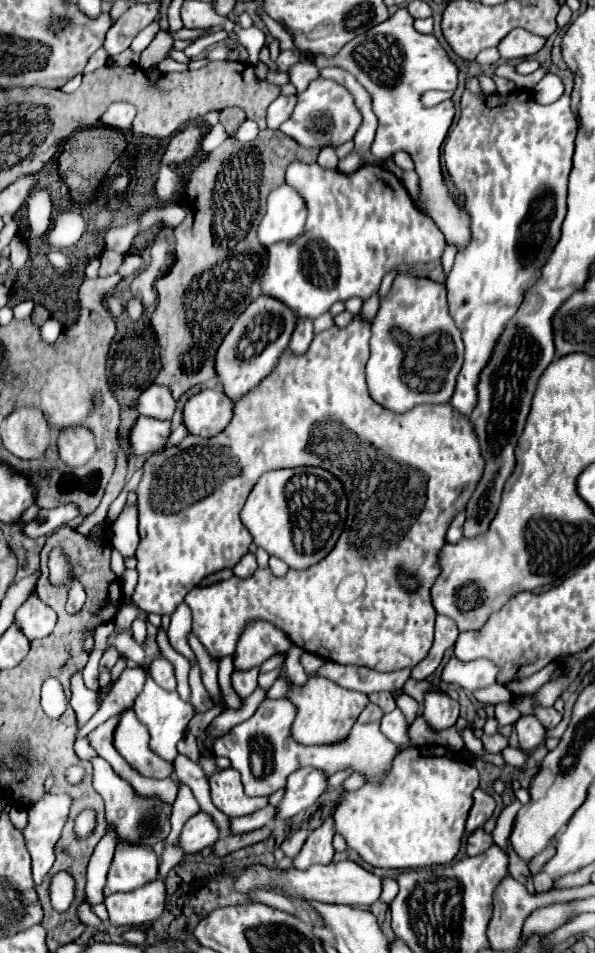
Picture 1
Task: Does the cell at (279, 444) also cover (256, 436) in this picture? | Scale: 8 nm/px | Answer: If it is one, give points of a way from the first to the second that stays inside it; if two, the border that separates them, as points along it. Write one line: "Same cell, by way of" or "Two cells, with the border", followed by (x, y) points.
Same cell, by way of (268, 437)

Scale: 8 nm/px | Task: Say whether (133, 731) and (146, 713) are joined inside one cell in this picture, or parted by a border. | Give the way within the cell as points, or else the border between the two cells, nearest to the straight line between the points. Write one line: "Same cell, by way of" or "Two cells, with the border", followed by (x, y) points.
Two cells, with the border (132, 709), (135, 712), (136, 718), (144, 726), (147, 726), (150, 735), (150, 748), (158, 756), (166, 760), (166, 762), (173, 763)

